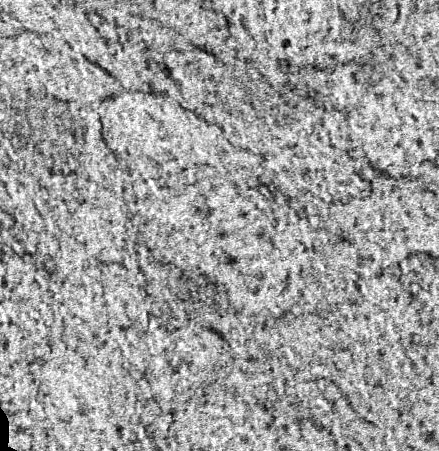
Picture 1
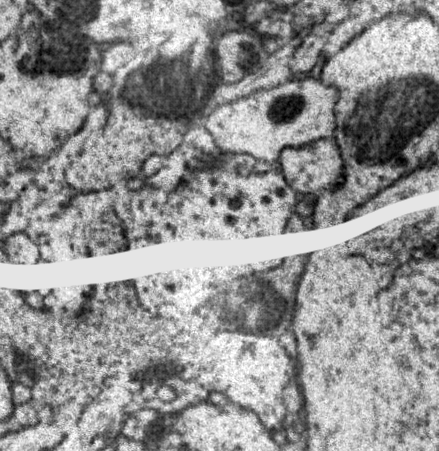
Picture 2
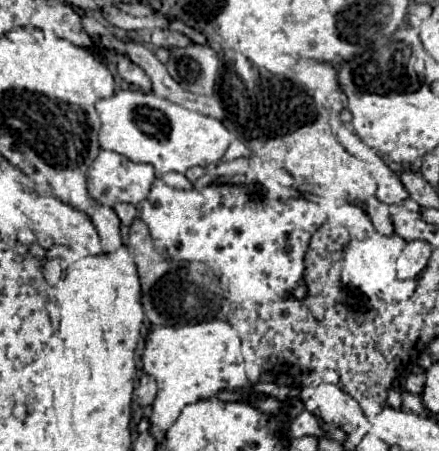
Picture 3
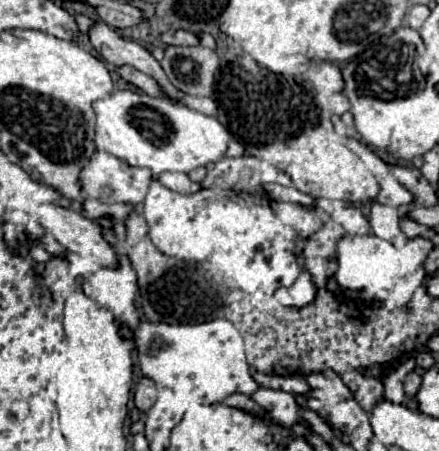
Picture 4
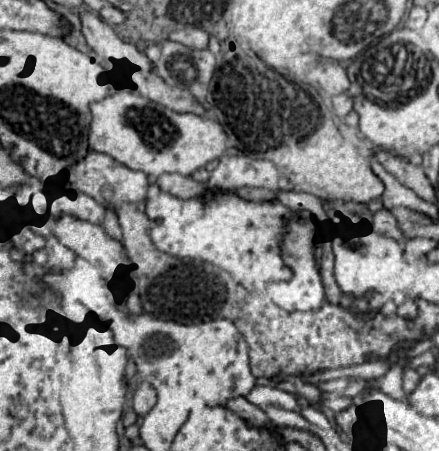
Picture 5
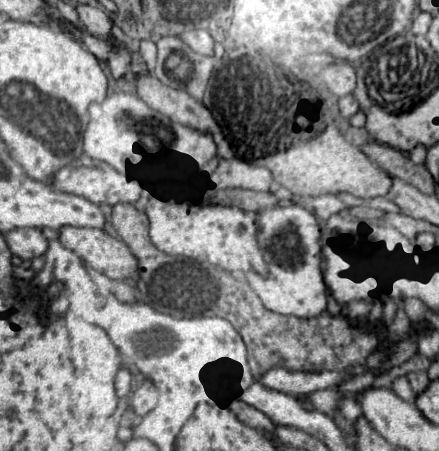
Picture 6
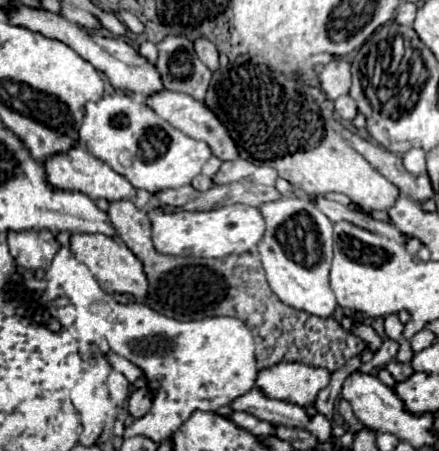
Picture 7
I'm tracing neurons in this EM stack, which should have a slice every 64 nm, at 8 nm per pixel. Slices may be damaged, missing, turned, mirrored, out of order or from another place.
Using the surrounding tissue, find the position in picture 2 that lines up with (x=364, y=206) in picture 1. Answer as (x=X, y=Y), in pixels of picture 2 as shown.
(x=73, y=197)

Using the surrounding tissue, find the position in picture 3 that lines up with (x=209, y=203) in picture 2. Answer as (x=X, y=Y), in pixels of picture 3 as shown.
(x=228, y=215)

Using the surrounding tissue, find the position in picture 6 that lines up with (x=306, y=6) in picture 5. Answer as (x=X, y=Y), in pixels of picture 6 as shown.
(x=312, y=7)

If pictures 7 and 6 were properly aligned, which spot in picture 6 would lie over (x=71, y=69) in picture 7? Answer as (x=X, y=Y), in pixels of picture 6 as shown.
(x=74, y=70)

